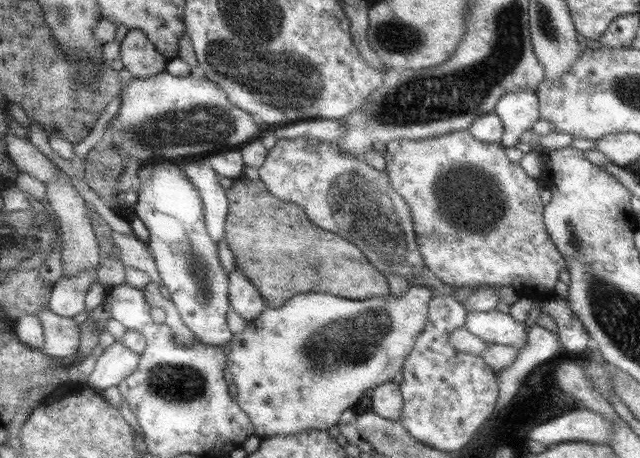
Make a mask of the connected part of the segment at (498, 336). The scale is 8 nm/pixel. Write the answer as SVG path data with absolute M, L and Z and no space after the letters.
M467 311L465 327L482 340L491 344L512 345L518 351L526 344L524 324L516 322L510 313L492 311Z

